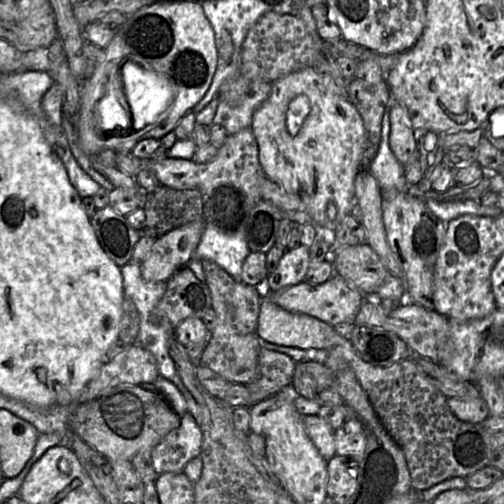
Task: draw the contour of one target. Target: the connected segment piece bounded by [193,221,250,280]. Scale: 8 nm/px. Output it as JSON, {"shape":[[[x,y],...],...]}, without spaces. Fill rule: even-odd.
{"shape":[[[244,221],[233,232],[225,232],[216,225],[207,223],[193,257],[200,261],[215,262],[236,280],[240,277],[243,262],[249,253],[244,236]]]}

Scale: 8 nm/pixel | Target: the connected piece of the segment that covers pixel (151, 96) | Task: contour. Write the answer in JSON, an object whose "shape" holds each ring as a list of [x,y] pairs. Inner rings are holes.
{"shape":[[[126,62],[120,77],[129,114],[136,123],[155,122],[173,99],[174,90],[166,76],[135,62]]]}

